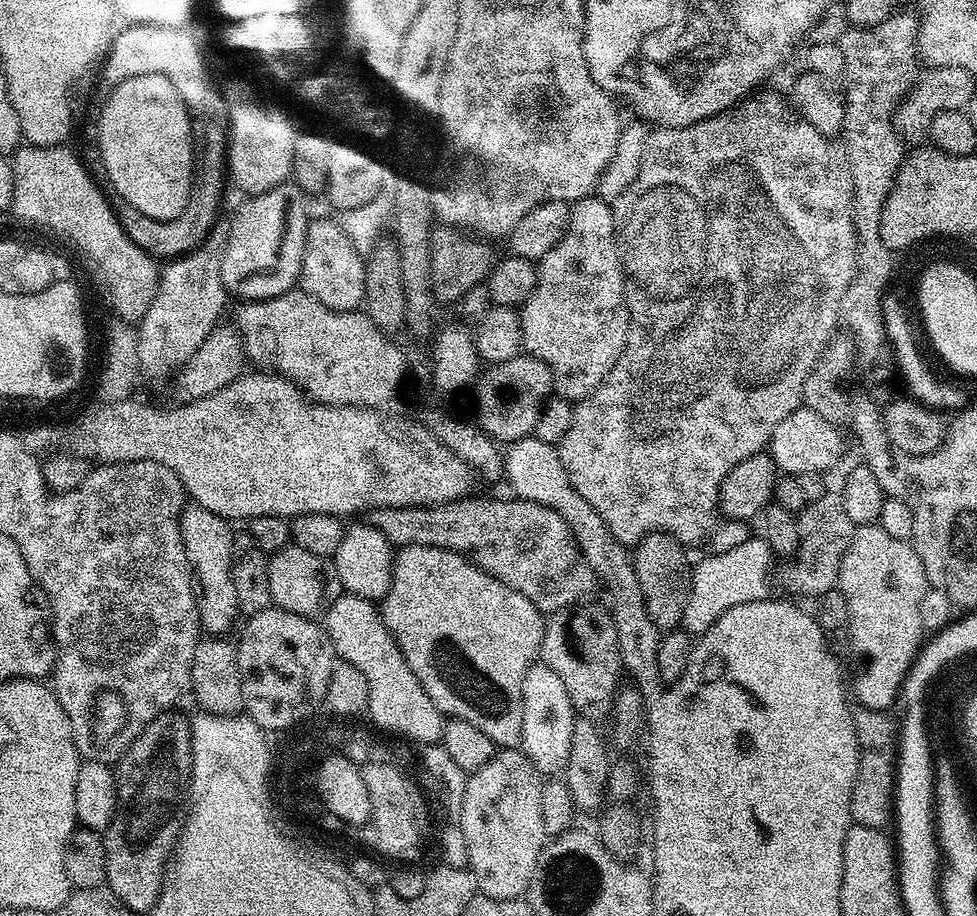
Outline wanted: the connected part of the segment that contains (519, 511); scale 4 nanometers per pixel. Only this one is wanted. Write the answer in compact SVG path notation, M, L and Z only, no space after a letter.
M477 494L469 495L462 500L451 500L449 504L434 504L430 508L373 508L367 513L366 522L370 526L374 526L382 534L386 534L386 538L394 546L403 546L405 544L425 544L431 548L445 548L451 552L456 552L460 556L465 556L467 560L471 560L473 564L477 564L484 572L489 572L494 578L498 578L506 586L510 586L514 590L518 590L518 594L522 594L526 598L530 598L530 602L536 607L541 614L551 614L553 612L563 612L565 608L573 607L585 599L587 592L592 592L598 588L598 577L587 561L581 554L576 539L572 536L572 528L564 519L554 510L550 510L546 506L542 506L538 502L530 502L519 498L511 498L512 500L483 500Z

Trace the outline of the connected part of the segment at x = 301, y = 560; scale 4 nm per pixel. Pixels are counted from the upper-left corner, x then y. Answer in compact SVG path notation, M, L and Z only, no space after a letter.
M289 543L268 556L268 577L272 604L307 620L319 621L342 595L340 579L331 559L310 554L310 550L302 550L294 543Z

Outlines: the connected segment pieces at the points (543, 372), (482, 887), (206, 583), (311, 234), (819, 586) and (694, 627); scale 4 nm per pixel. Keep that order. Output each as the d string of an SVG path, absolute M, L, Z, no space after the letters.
M521 354L506 358L506 362L487 365L477 375L470 391L476 403L476 427L501 445L507 446L535 433L540 411L553 395L554 385L552 372L542 361Z
M505 748L497 751L492 759L468 776L458 819L462 834L466 834L468 868L476 879L479 895L495 900L521 899L536 875L536 863L546 843L542 826L542 774L534 762L530 762L522 750Z
M189 503L180 515L180 533L186 550L186 562L192 571L192 589L196 599L196 613L201 629L209 637L220 638L232 628L240 612L238 598L234 594L232 561L234 559L233 525L218 514L210 514L202 506Z
M309 219L298 281L299 291L335 312L357 311L365 303L365 261L365 257L353 246L350 238L346 238L343 223Z
M845 451L838 463L828 469L824 481L826 490L822 498L811 501L808 507L798 513L796 521L800 548L794 555L793 563L788 568L784 580L792 592L800 596L819 598L824 592L837 587L840 578L840 563L850 546L850 538L854 525L844 510L842 503L842 486L846 478L858 465L862 463L861 457L855 451Z
M751 536L729 552L707 555L706 559L693 567L690 598L681 620L683 629L690 634L702 633L726 610L745 605L746 602L767 599L771 593L769 578L772 560L774 561L774 553L760 536Z

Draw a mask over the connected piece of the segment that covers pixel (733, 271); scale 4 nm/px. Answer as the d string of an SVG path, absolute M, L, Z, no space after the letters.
M719 112L716 116L706 118L694 126L682 126L681 128L657 128L653 127L648 134L648 141L644 144L644 157L638 170L638 178L617 198L614 202L614 215L616 217L616 230L618 233L618 251L620 253L620 265L624 271L624 297L628 303L628 342L610 374L606 374L604 381L586 397L575 405L576 413L574 422L570 422L570 430L566 432L566 438L562 438L558 445L558 451L562 458L562 466L570 480L570 486L574 488L601 515L609 532L625 546L635 544L646 534L651 532L668 532L680 544L702 545L712 535L713 529L718 524L718 509L720 506L720 484L746 458L750 458L756 452L764 452L769 447L774 430L782 418L786 418L795 408L801 407L804 399L804 380L808 371L816 365L816 359L824 350L825 344L833 339L832 332L841 323L840 307L846 290L858 275L856 267L856 224L852 221L852 175L848 165L848 153L844 150L843 143L835 139L823 136L764 136L764 132L756 132L756 136L744 136L740 132L744 128L744 116L740 112Z

